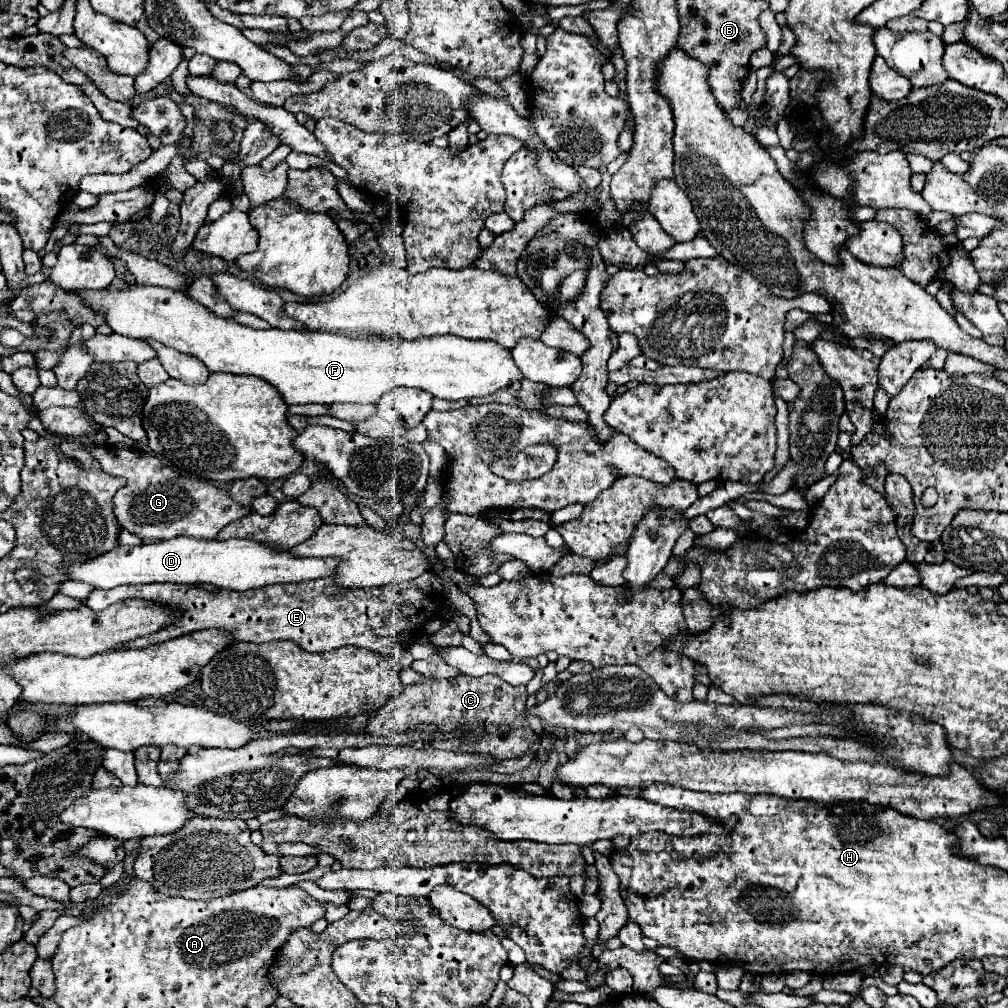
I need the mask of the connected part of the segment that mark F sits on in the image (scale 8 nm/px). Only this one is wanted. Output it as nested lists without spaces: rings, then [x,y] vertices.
[[[134,285],[122,291],[82,291],[84,303],[92,309],[100,309],[106,315],[106,323],[112,331],[136,339],[156,339],[168,347],[174,347],[182,353],[198,357],[210,373],[234,373],[234,375],[256,375],[284,395],[288,405],[304,403],[378,403],[378,399],[394,387],[416,387],[432,393],[438,399],[472,399],[492,395],[498,389],[522,381],[522,373],[508,349],[496,345],[494,341],[472,341],[462,337],[424,337],[416,341],[406,339],[350,339],[332,333],[310,333],[310,331],[282,331],[282,329],[250,329],[232,319],[214,317],[206,307],[188,299],[182,291],[152,287],[152,285]]]

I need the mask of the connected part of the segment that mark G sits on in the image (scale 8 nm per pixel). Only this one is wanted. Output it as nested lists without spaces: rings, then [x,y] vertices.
[[[84,445],[86,451],[102,465],[108,475],[124,477],[128,483],[112,497],[114,515],[122,529],[138,535],[140,539],[174,539],[188,535],[196,539],[214,539],[216,533],[230,521],[236,521],[250,513],[250,509],[234,503],[226,489],[220,489],[208,481],[184,477],[170,467],[162,465],[160,459],[140,449],[119,448],[111,445]]]

